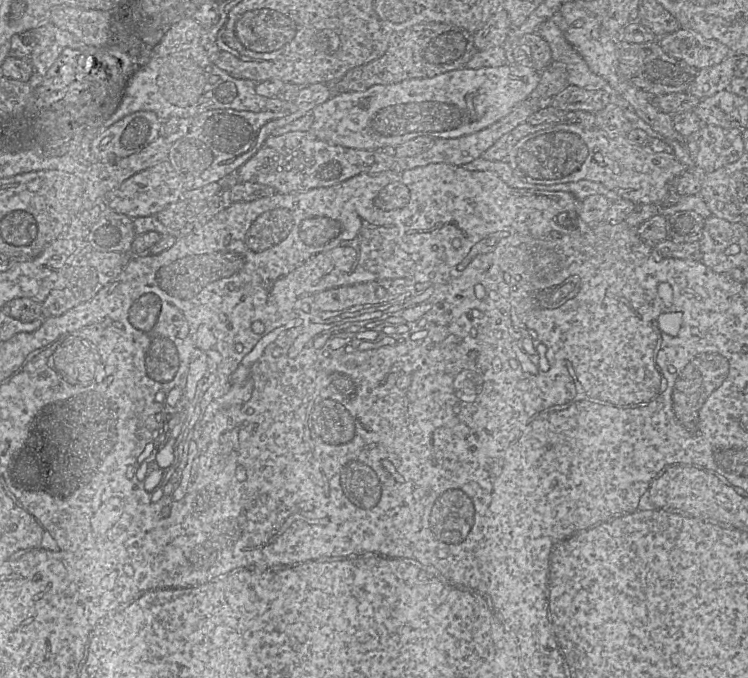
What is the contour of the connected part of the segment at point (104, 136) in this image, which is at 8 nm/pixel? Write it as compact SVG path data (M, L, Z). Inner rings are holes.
M137 111L103 130L91 143L95 161L114 162L144 150L161 135L163 122L152 111Z

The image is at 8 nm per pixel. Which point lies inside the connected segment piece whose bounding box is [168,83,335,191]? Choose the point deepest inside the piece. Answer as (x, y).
(218, 142)

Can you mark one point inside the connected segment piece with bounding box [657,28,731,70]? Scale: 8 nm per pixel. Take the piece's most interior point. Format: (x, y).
(687, 45)

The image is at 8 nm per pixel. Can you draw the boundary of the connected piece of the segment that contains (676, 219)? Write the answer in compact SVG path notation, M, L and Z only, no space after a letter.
M680 211L667 218L667 239L676 243L696 242L701 238L704 218L694 211Z

